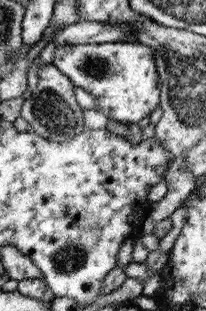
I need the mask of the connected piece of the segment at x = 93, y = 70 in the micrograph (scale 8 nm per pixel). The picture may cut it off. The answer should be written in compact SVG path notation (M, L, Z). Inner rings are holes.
M137 42L75 44L55 48L51 63L72 83L94 98L107 118L120 123L137 123L158 106L160 76L154 66L153 50Z

